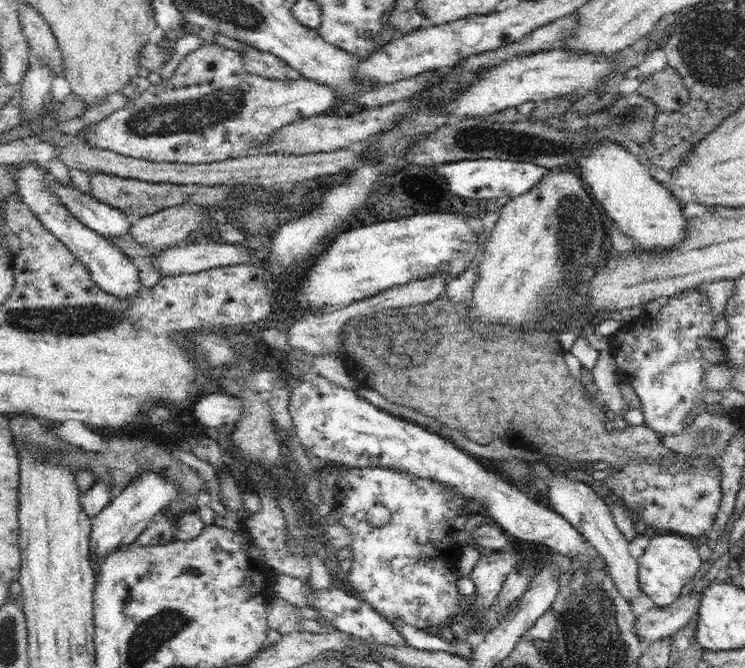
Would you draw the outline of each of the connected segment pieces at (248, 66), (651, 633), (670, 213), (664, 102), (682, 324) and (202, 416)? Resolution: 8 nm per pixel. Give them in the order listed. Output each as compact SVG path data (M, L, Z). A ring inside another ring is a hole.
M247 44L239 54L246 73L260 73L264 77L285 77L287 63L272 52L260 51Z
M692 593L670 605L650 608L636 617L632 622L632 633L640 644L652 644L683 629L699 606L700 594Z
M616 144L600 147L587 162L578 165L578 169L607 215L631 234L632 244L639 242L646 248L668 248L670 244L676 244L676 240L680 240L681 229L686 221L680 206L661 183L652 179L648 168L630 151Z
M669 66L644 80L637 93L650 98L663 112L678 112L689 100L678 70Z
M693 291L692 293L680 292L662 301L656 318L652 318L651 312L644 310L638 319L620 322L615 334L624 332L624 340L619 346L627 356L628 366L625 371L630 374L630 384L635 389L643 406L644 423L654 429L657 434L675 435L680 433L690 423L692 415L702 407L701 395L705 388L702 377L705 376L707 361L699 350L698 340L707 336L713 326L715 318L711 313L707 297L704 293Z
M222 392L199 394L194 398L192 416L204 427L222 426L223 423L236 423L238 401Z

